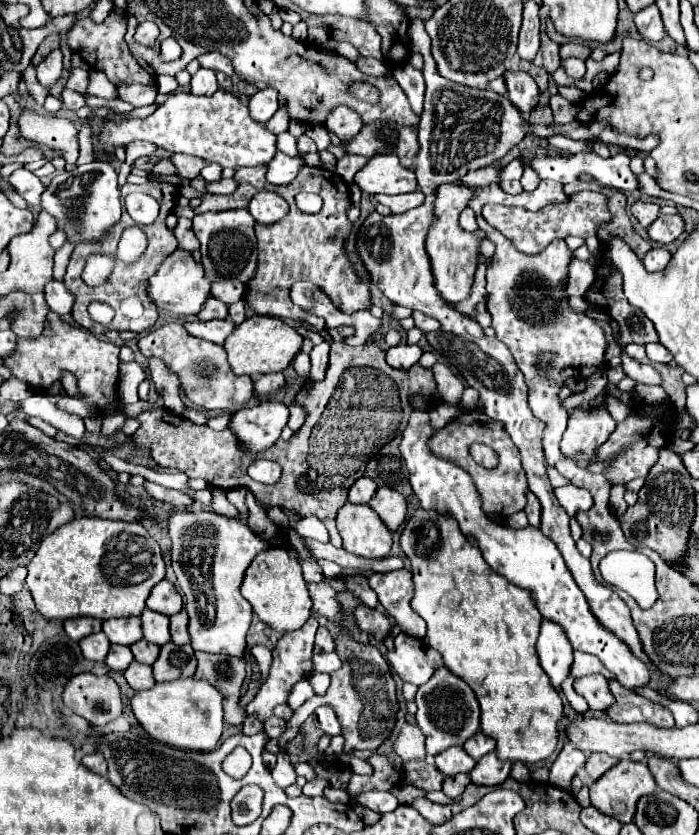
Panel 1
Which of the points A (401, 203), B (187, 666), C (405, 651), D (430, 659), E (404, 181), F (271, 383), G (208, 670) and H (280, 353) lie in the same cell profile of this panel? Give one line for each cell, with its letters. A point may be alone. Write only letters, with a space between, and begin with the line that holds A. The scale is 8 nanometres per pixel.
A
B
C D
E
F
G
H

